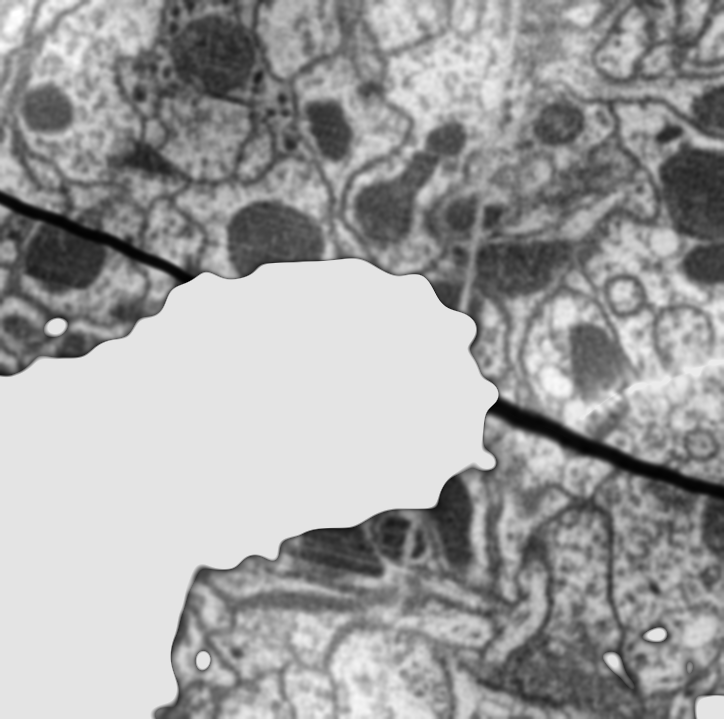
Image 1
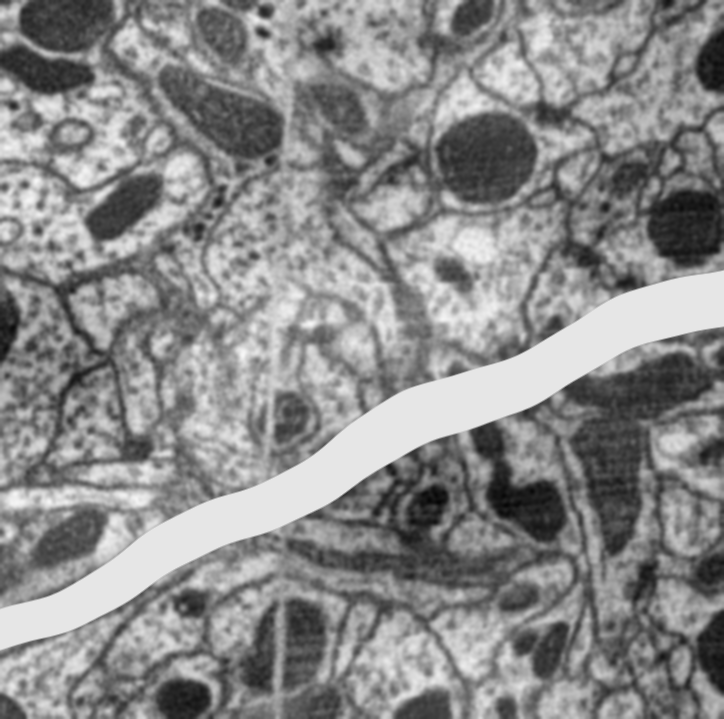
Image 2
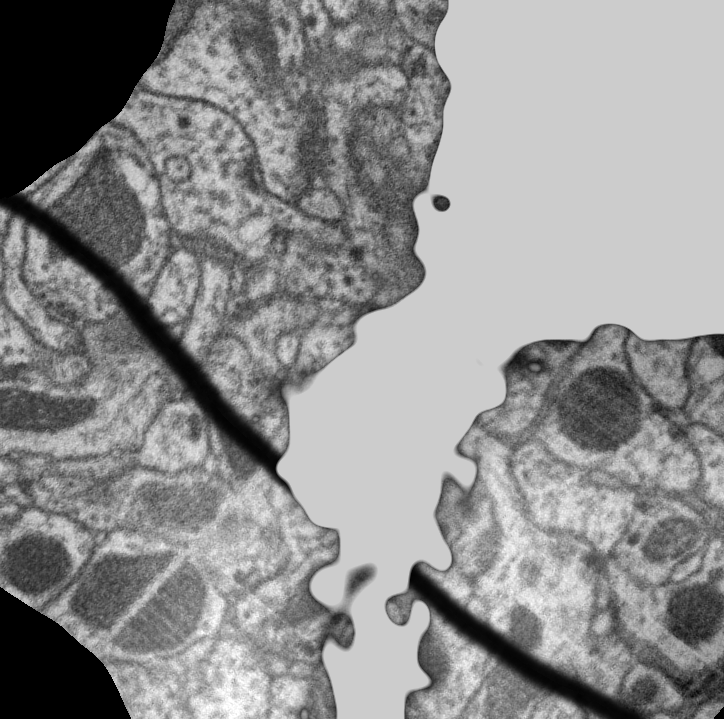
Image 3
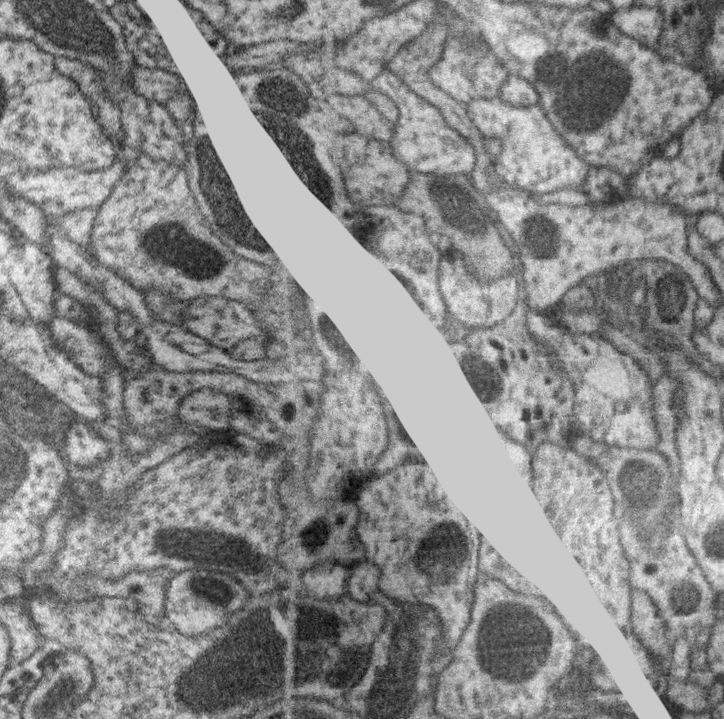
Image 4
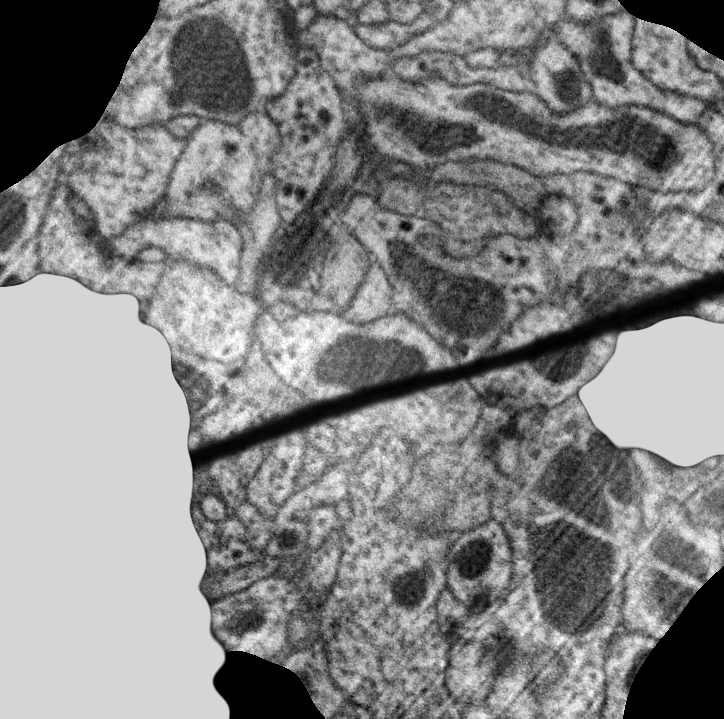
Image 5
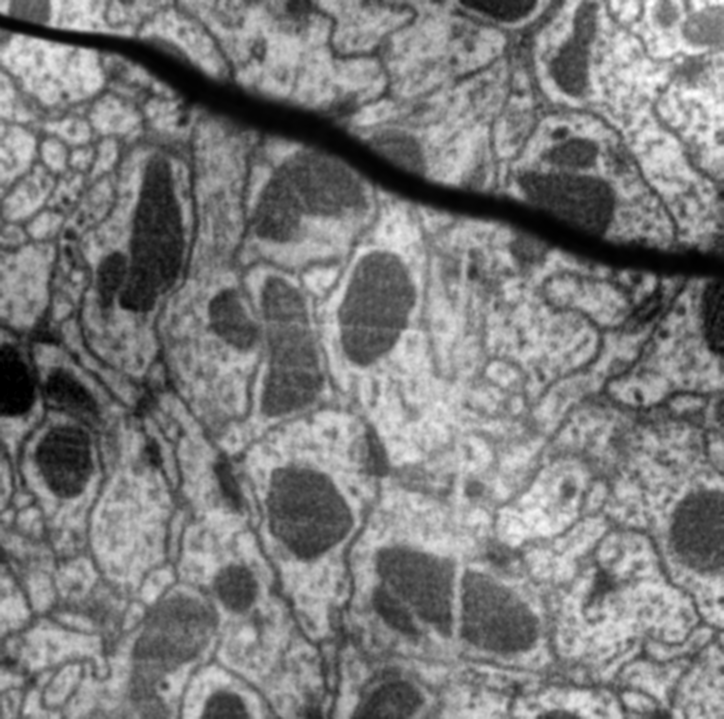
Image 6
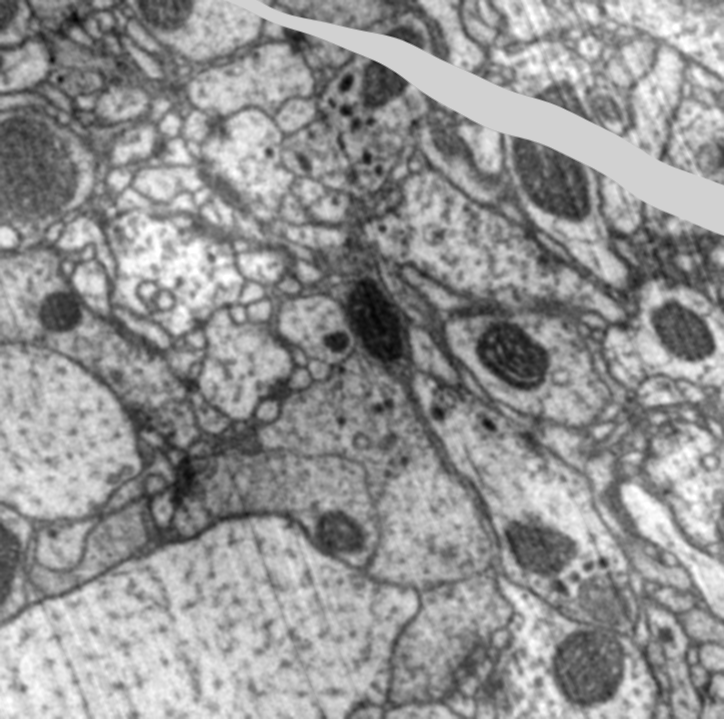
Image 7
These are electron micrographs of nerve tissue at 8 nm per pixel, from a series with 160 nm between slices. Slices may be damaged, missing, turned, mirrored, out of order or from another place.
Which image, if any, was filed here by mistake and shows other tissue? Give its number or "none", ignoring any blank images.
7

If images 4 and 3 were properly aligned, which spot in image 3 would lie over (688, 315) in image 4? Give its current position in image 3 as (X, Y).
(667, 576)

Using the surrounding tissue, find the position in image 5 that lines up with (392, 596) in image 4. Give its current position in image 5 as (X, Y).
(562, 394)

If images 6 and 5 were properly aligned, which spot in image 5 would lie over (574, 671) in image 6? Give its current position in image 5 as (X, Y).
(596, 666)

